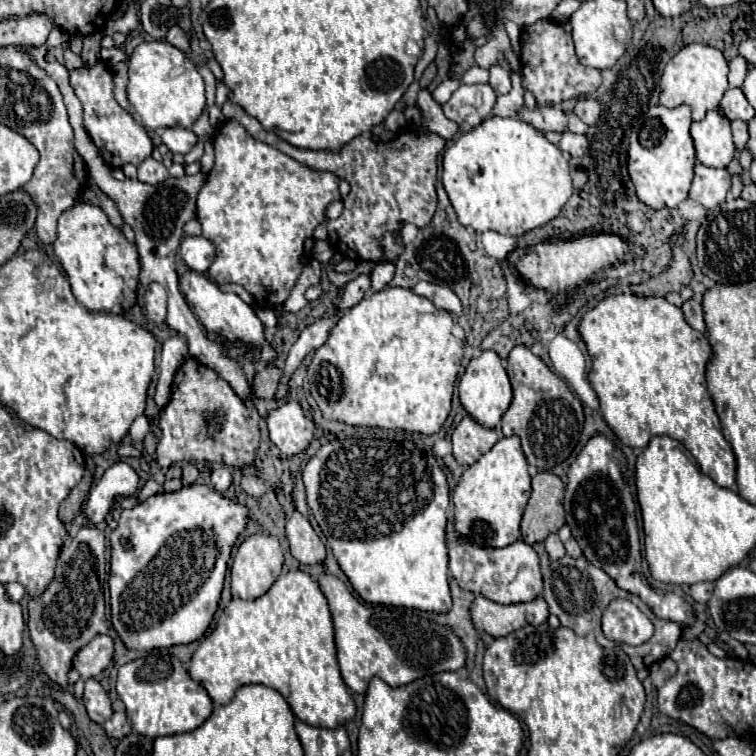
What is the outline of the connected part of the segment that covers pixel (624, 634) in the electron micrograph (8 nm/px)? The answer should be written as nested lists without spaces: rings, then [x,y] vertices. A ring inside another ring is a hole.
[[[622,598],[610,602],[610,606],[604,610],[602,630],[606,638],[630,646],[640,646],[654,634],[654,626],[650,626],[650,620],[630,600]]]

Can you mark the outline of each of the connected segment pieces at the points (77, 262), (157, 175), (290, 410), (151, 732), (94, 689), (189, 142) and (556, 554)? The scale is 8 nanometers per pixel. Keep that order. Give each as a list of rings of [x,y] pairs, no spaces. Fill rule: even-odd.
[[[78,202],[58,218],[58,238],[54,242],[72,292],[78,302],[94,312],[124,314],[136,304],[136,286],[140,276],[140,256],[134,242],[128,242],[100,206]]]
[[[146,158],[138,166],[138,180],[146,184],[160,184],[168,178],[168,170],[162,162],[156,162],[154,158]]]
[[[288,400],[266,418],[270,440],[288,458],[304,452],[314,438],[314,422],[304,414],[300,402]]]
[[[154,650],[144,658],[124,664],[118,670],[116,690],[118,698],[126,706],[126,714],[134,730],[148,738],[196,730],[214,710],[210,696],[198,682],[190,678],[184,664],[176,656],[160,650]]]
[[[88,678],[86,680],[84,704],[86,704],[86,710],[88,710],[90,720],[96,722],[96,724],[104,724],[112,716],[110,698],[108,698],[106,690],[94,678]]]
[[[166,128],[162,132],[162,142],[170,148],[170,152],[188,154],[198,142],[198,138],[190,128]]]
[[[550,534],[550,536],[546,538],[544,546],[546,546],[546,552],[550,554],[552,560],[558,560],[558,558],[562,558],[562,556],[566,554],[566,550],[564,550],[564,546],[562,546],[558,534]]]

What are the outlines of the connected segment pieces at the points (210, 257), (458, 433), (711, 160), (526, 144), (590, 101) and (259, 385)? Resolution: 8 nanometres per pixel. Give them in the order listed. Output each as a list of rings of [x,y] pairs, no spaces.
[[[186,236],[180,244],[180,256],[190,270],[208,272],[216,260],[216,246],[204,236]]]
[[[466,416],[452,434],[454,458],[458,464],[470,466],[482,454],[486,454],[498,440],[500,440],[500,434],[496,428],[484,428],[472,416]]]
[[[710,110],[704,120],[692,122],[690,128],[696,158],[710,168],[726,168],[734,158],[730,120],[720,110]]]
[[[492,116],[478,128],[464,132],[446,150],[442,166],[442,182],[458,214],[458,222],[462,226],[472,226],[478,234],[494,230],[508,236],[522,236],[556,218],[572,196],[572,178],[566,156],[558,150],[558,146],[550,144],[542,132],[518,118]]]
[[[582,98],[582,100],[578,100],[578,104],[574,108],[574,114],[582,122],[586,122],[588,126],[594,126],[596,120],[598,120],[598,116],[600,116],[600,104],[594,98]]]
[[[266,366],[262,372],[254,376],[252,390],[258,398],[274,398],[278,384],[282,380],[282,370],[278,366]]]

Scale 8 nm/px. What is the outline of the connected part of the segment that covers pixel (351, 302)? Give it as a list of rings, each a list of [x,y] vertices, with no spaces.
[[[360,274],[356,280],[352,280],[352,282],[346,284],[344,294],[342,294],[340,302],[338,302],[338,308],[344,312],[344,310],[356,306],[364,298],[364,294],[368,290],[372,290],[370,288],[370,274]]]

